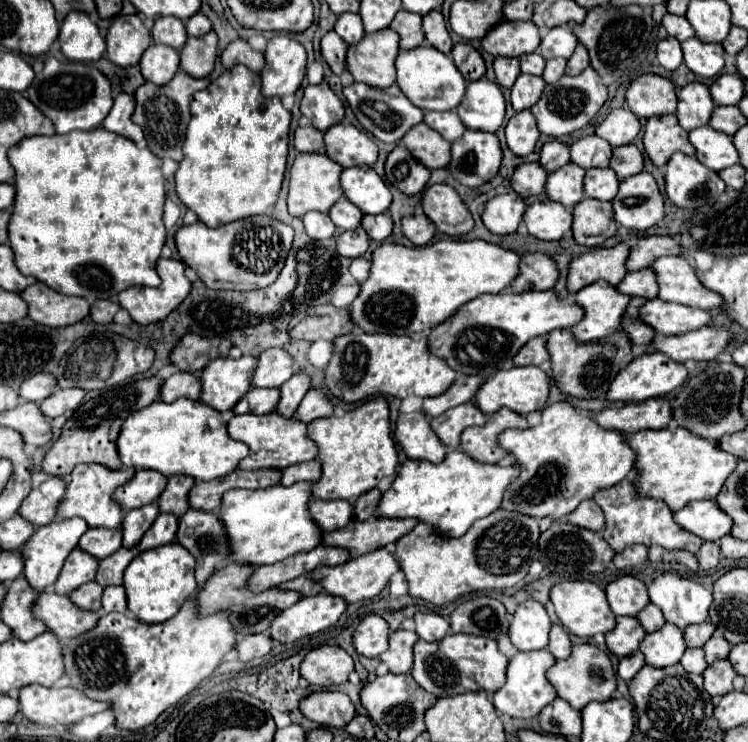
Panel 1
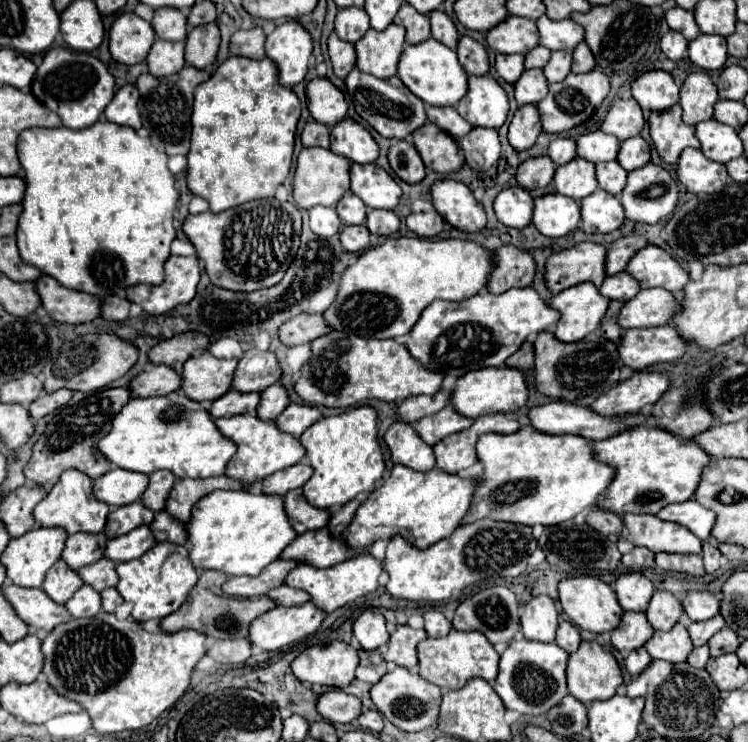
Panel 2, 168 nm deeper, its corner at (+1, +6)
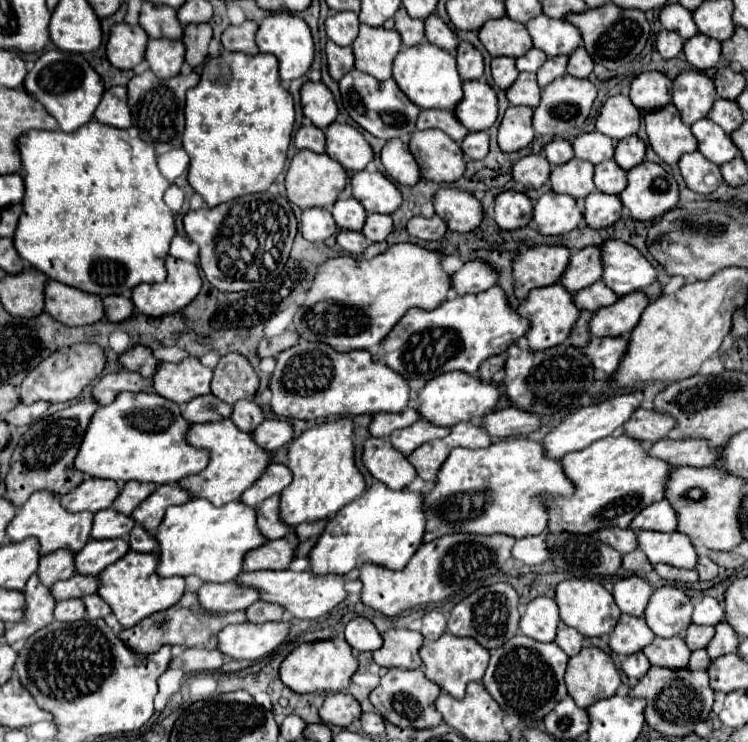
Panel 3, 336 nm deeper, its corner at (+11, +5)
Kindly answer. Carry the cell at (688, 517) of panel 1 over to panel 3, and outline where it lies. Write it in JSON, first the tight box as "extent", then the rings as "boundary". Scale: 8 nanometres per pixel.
{"extent":[628,500,676,532],"boundary":[[[666,500],[646,506],[628,526],[632,532],[638,530],[656,530],[656,532],[674,532],[676,530],[676,512]]]}

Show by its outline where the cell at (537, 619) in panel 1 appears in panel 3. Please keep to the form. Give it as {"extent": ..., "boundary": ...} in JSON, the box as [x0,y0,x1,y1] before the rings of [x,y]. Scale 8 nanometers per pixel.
{"extent":[520,596,560,642],"boundary":[[[538,596],[526,606],[526,612],[520,620],[520,632],[538,642],[554,642],[558,622],[560,614],[554,598]]]}

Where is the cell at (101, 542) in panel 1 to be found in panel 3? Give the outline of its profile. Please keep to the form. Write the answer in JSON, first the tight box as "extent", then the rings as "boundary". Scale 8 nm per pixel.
{"extent":[38,550,74,588],"boundary":[[[58,550],[40,558],[38,578],[46,588],[56,584],[58,580],[68,580],[74,574],[74,556],[68,550]]]}

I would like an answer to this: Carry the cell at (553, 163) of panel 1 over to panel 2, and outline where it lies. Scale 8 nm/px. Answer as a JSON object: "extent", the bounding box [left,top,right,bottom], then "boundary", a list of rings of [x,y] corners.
{"extent":[548,137,576,165],"boundary":[[[556,137],[550,141],[548,147],[548,157],[556,163],[556,165],[564,165],[568,161],[572,161],[576,157],[576,143],[568,137]]]}

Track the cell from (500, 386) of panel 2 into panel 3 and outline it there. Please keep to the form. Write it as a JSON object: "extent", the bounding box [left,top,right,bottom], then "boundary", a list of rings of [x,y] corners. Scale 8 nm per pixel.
{"extent":[418,372,500,426],"boundary":[[[448,372],[440,374],[440,378],[432,378],[426,382],[422,392],[418,394],[418,414],[436,424],[436,426],[454,426],[458,422],[476,422],[476,418],[486,416],[494,410],[496,402],[500,398],[500,392],[494,384],[484,384],[478,378],[464,374],[464,372]]]}

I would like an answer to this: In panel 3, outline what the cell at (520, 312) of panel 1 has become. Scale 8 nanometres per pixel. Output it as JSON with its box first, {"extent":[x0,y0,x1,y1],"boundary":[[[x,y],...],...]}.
{"extent":[374,286,530,390],"boundary":[[[492,286],[486,292],[480,294],[466,294],[466,296],[454,296],[450,300],[444,300],[442,306],[438,306],[436,310],[420,310],[420,308],[412,308],[404,314],[404,318],[400,318],[400,322],[394,326],[394,330],[384,338],[384,342],[380,342],[378,350],[374,352],[374,358],[382,364],[386,364],[388,368],[392,368],[394,372],[402,374],[408,384],[414,390],[420,390],[430,378],[436,378],[444,372],[452,372],[452,370],[462,370],[466,374],[476,376],[478,374],[478,366],[496,354],[504,354],[508,350],[510,344],[514,344],[518,338],[522,338],[528,330],[530,322],[522,316],[516,314],[514,308],[508,306],[508,300],[504,298],[504,292],[498,286]]]}

